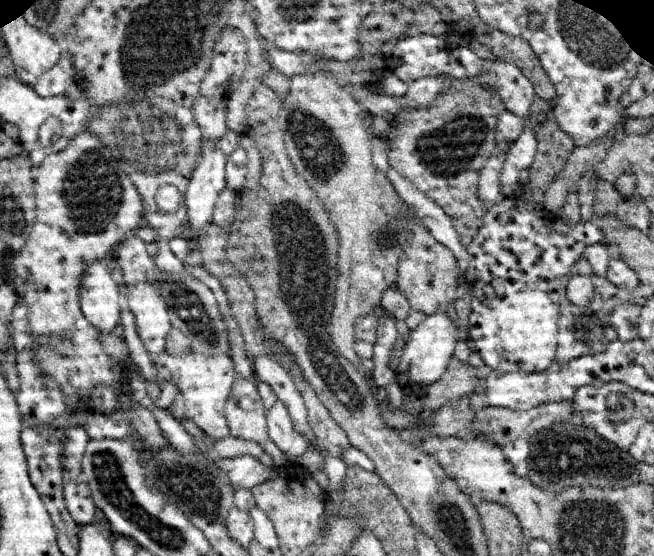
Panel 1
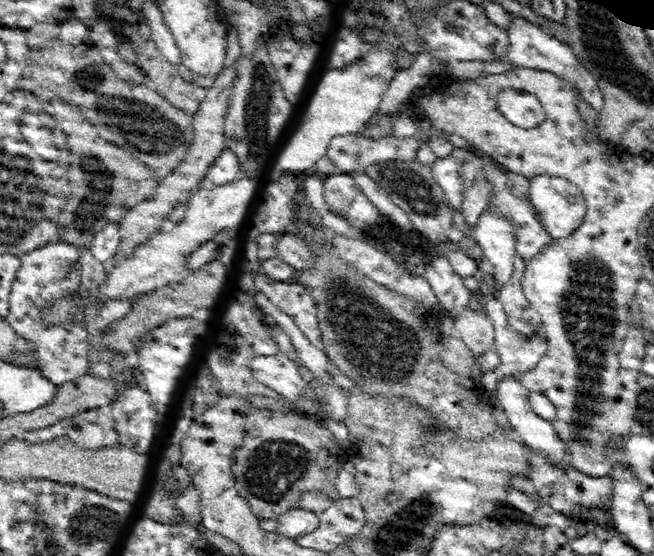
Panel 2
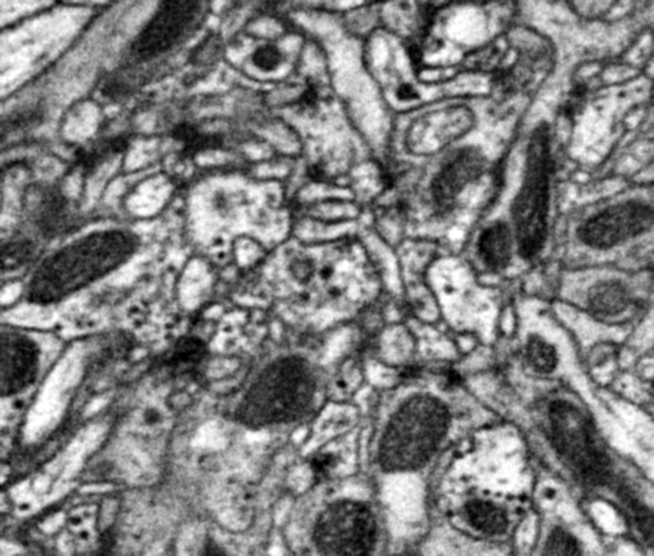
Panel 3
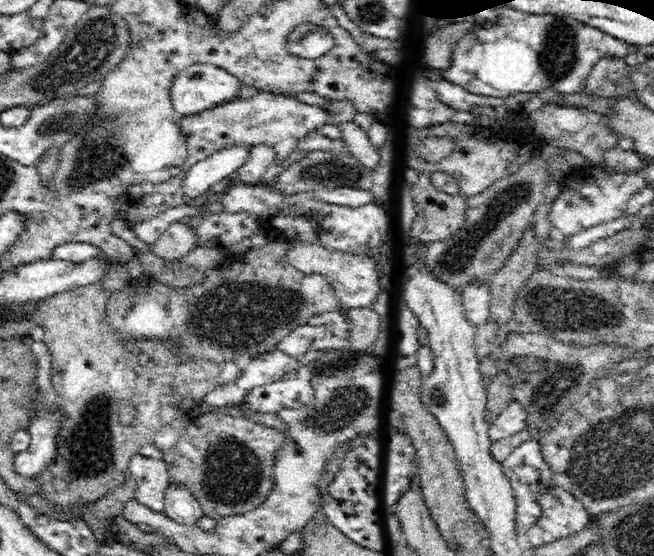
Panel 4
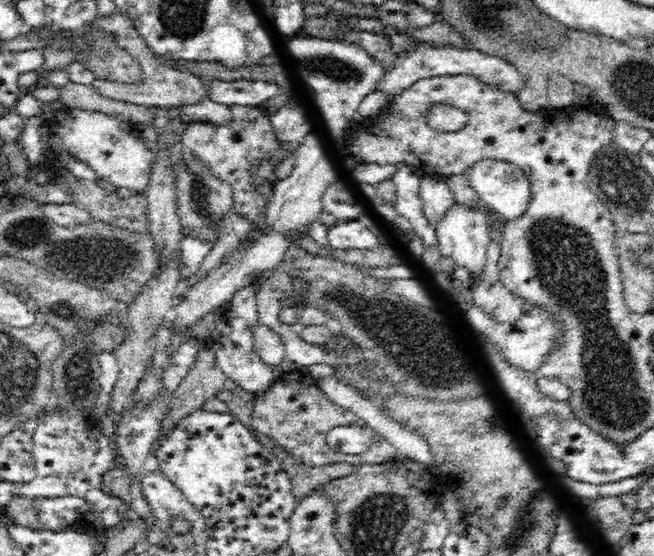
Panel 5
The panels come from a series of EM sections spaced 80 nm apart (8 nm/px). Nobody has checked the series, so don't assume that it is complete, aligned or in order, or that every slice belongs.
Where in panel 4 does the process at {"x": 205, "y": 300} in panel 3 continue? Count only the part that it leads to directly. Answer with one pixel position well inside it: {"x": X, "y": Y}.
{"x": 218, "y": 165}

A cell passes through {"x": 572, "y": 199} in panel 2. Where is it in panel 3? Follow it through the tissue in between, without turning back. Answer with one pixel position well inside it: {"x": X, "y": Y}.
{"x": 146, "y": 200}

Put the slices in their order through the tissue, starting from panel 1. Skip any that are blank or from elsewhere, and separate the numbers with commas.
1, 5, 2, 4, 3

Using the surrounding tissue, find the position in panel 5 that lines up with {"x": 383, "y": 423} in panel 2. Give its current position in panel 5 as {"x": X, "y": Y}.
{"x": 471, "y": 437}

